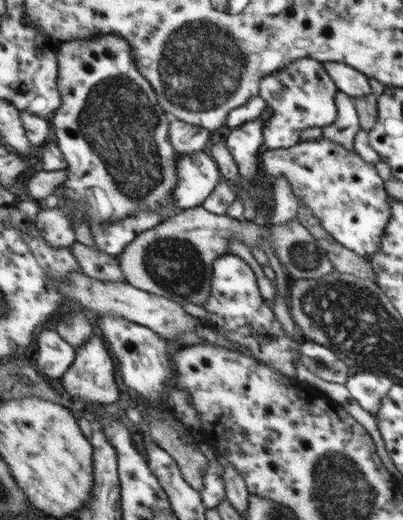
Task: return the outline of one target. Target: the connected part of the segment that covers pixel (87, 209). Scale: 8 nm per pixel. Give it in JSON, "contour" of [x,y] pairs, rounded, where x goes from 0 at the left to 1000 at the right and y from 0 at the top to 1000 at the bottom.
{"contour":[[[256,67],[253,71],[236,71],[233,75],[216,75],[213,79],[179,79],[139,87],[141,112],[146,121],[146,173],[156,183],[156,200],[146,206],[146,212],[134,219],[129,227],[129,242],[134,242],[134,262],[144,285],[154,290],[159,308],[169,312],[169,319],[161,323],[164,348],[146,367],[151,377],[151,392],[134,402],[117,400],[109,408],[99,408],[99,448],[107,450],[109,460],[129,471],[129,475],[174,475],[189,465],[189,454],[184,452],[184,425],[169,417],[174,408],[186,410],[184,423],[189,431],[206,423],[206,412],[223,413],[223,425],[213,427],[223,431],[228,423],[238,431],[283,431],[288,423],[308,423],[337,408],[352,408],[352,404],[382,404],[397,412],[402,425],[427,419],[442,408],[449,408],[449,400],[437,398],[432,390],[432,379],[427,369],[437,363],[437,350],[444,350],[444,335],[437,329],[437,312],[444,310],[447,298],[437,290],[434,281],[427,279],[424,267],[417,265],[417,250],[422,248],[422,229],[414,215],[402,208],[402,200],[395,196],[392,183],[385,179],[385,171],[367,158],[367,152],[357,150],[347,142],[345,129],[337,123],[337,112],[325,104],[325,90],[318,81],[310,81],[303,73],[285,67]]]}

